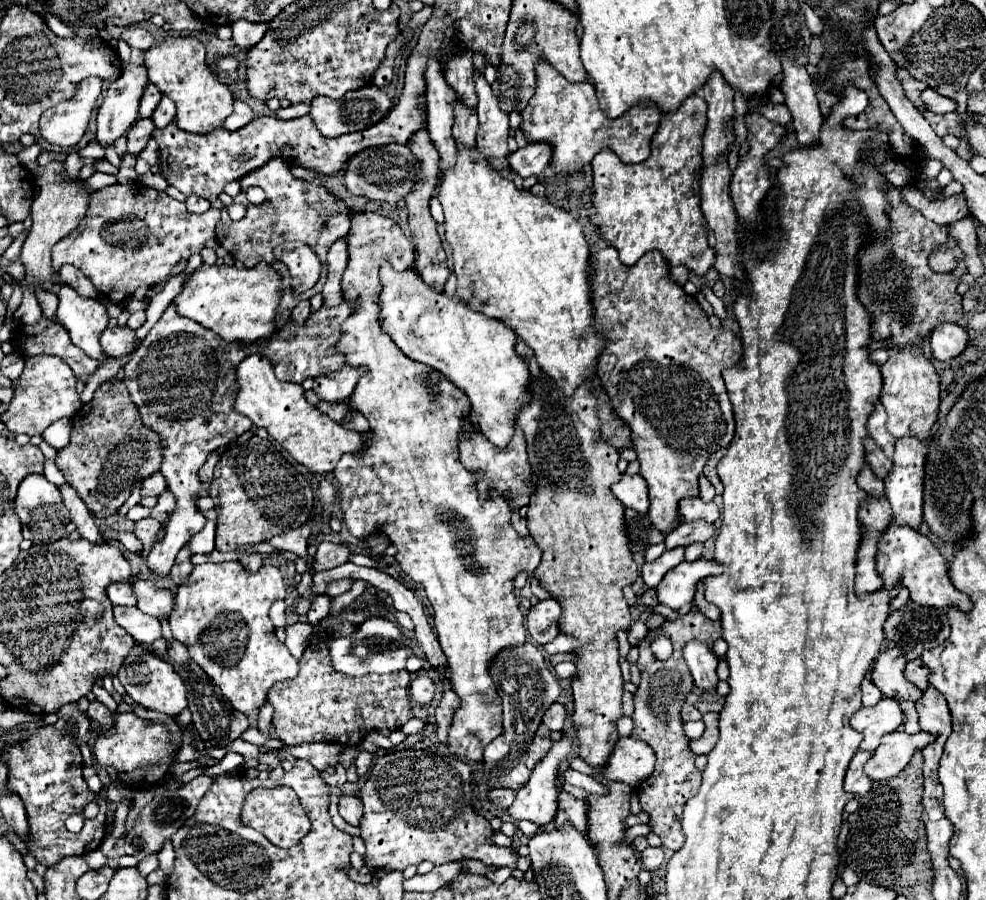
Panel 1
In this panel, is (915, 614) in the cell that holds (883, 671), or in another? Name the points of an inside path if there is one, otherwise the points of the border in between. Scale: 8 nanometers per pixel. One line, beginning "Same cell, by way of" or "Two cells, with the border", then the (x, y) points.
Two cells, with the border (881, 652), (889, 651), (891, 648), (898, 647), (898, 649), (901, 649), (902, 653), (905, 655), (907, 662)

